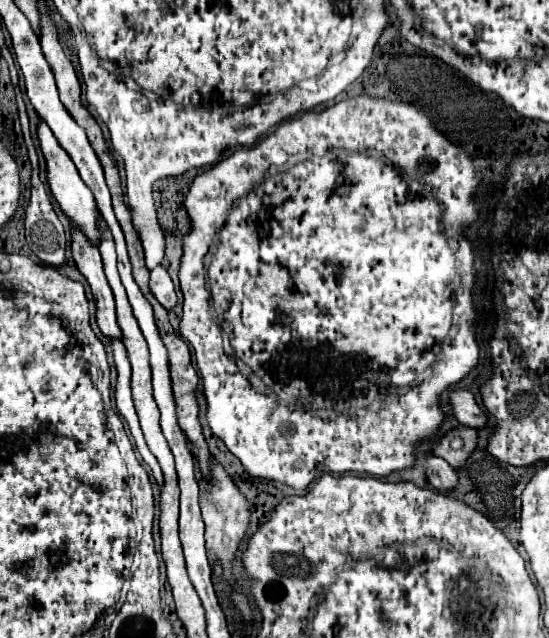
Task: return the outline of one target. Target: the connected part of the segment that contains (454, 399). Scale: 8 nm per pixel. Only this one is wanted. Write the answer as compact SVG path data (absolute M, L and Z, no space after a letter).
M454 389L450 393L450 405L452 405L452 411L454 411L456 419L462 425L470 425L474 429L484 427L486 413L476 405L474 395L470 391L466 391L466 389Z

